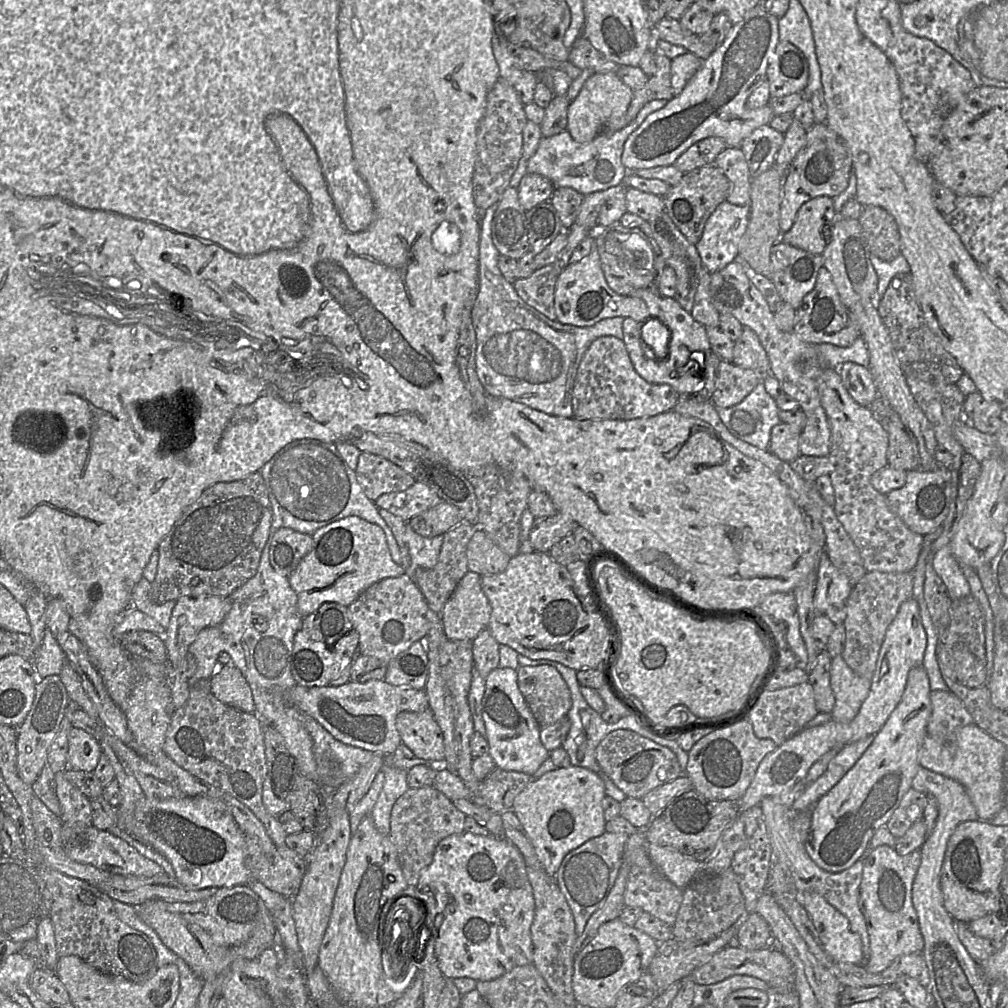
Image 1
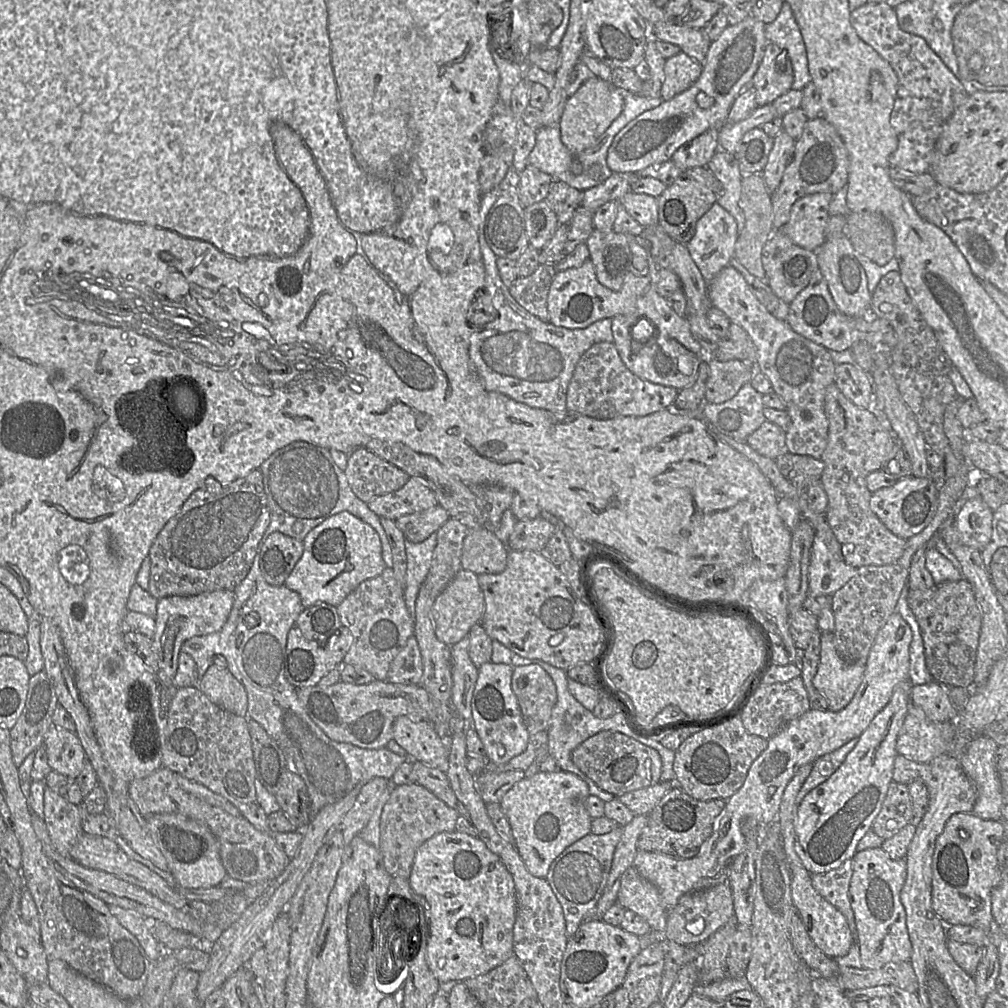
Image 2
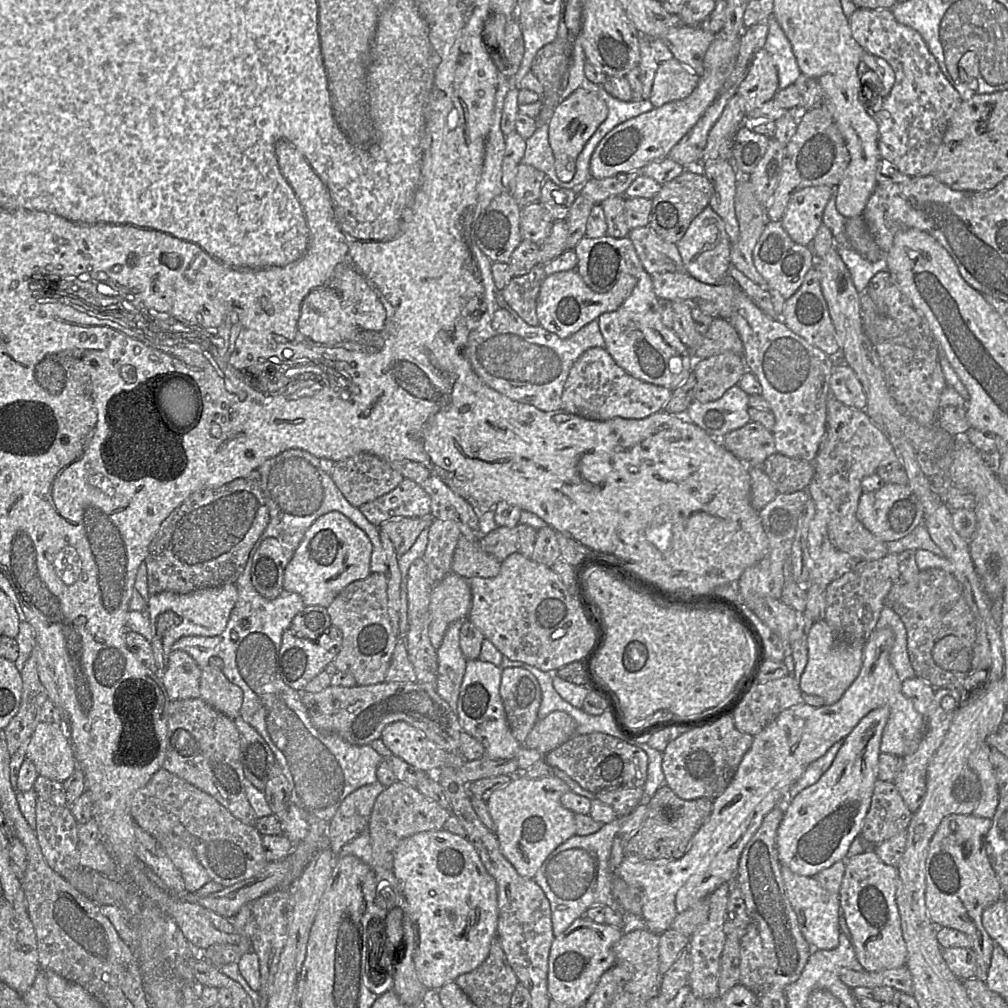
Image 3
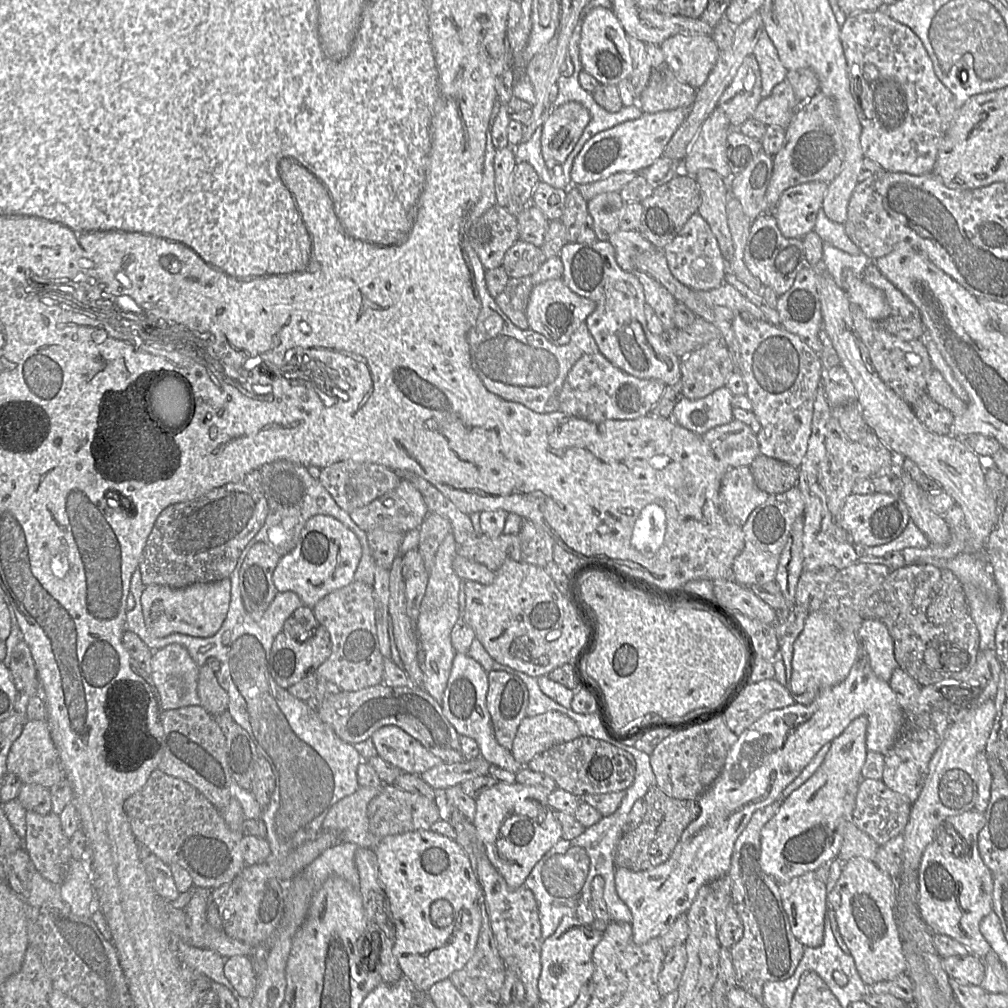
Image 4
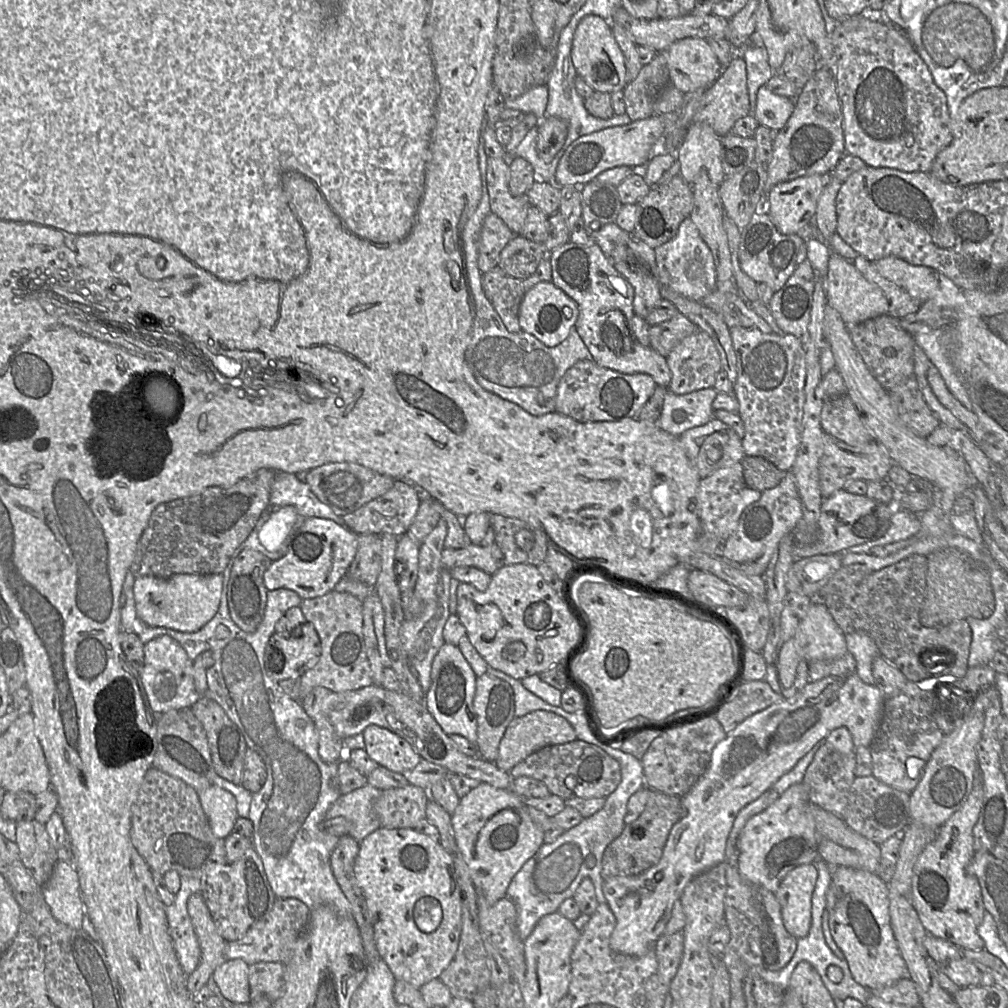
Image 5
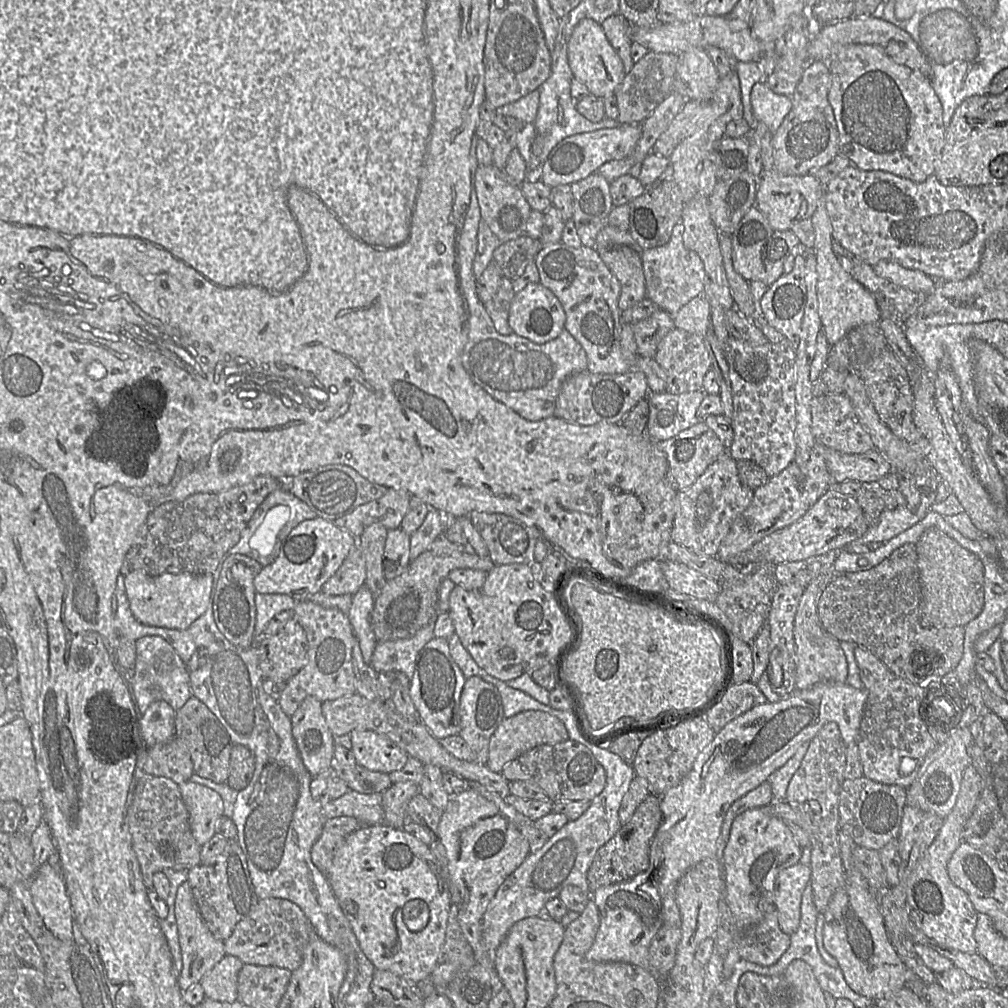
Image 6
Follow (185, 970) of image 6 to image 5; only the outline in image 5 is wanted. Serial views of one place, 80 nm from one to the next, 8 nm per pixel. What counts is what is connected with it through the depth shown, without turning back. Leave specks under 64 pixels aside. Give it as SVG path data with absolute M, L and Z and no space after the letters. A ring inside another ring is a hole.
M194 893L189 897L187 911L201 950L198 966L187 975L187 989L190 993L196 993L208 983L214 970L226 958L224 954L226 941L218 933L200 893Z

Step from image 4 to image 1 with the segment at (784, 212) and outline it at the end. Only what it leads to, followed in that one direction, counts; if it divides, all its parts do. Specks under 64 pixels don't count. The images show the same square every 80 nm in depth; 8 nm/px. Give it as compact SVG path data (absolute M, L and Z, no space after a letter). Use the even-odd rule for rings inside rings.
M813 198L800 207L792 227L783 233L781 239L812 254L821 255L837 219L833 198Z

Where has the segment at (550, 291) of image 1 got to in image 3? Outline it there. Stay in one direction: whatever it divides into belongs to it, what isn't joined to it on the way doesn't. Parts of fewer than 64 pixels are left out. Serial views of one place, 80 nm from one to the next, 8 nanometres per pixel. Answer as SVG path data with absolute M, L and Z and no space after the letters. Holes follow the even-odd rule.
M536 265L523 276L514 276L501 291L507 304L530 326L539 326L536 305L541 285L547 277L544 265Z

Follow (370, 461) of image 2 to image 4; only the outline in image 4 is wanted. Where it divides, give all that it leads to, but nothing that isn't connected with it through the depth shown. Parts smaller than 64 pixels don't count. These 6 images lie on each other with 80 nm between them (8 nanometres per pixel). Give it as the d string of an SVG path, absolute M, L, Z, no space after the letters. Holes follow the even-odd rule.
M341 461L319 469L318 479L336 504L347 513L393 490L401 481L397 472L375 463Z

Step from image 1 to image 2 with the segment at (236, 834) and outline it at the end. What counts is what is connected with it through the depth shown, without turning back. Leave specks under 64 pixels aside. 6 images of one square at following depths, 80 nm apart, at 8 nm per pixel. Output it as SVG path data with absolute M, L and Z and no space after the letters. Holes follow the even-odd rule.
M156 814L146 819L150 835L167 860L176 883L184 888L219 886L227 872L219 855L215 836L203 825L181 814Z

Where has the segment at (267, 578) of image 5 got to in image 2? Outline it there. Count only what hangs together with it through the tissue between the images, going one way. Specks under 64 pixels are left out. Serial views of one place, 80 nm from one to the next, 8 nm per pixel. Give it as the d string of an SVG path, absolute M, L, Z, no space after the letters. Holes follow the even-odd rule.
M347 511L324 520L302 541L303 554L284 585L299 594L304 608L319 603L337 607L362 582L381 575L387 568L377 532Z

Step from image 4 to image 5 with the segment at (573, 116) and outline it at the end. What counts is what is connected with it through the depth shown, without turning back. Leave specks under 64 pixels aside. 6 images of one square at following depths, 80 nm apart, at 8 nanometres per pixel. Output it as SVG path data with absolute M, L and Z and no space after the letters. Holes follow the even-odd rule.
M545 117L539 122L537 152L547 165L560 151L565 151L567 134L566 122L558 117Z

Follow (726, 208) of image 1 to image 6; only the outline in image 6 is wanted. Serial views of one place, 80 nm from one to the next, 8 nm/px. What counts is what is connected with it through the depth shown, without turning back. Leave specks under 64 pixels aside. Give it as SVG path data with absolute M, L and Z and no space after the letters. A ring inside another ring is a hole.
M679 222L672 231L670 240L663 246L641 251L646 283L646 299L654 302L659 309L674 316L691 299L703 295L704 265L699 255L686 248L683 243L684 227Z

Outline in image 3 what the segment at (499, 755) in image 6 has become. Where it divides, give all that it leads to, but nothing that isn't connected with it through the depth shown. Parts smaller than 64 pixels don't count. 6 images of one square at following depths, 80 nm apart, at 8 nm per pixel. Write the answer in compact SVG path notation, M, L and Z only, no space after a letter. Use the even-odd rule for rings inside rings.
M551 712L535 723L521 746L546 755L574 737L576 727L576 721L566 712Z

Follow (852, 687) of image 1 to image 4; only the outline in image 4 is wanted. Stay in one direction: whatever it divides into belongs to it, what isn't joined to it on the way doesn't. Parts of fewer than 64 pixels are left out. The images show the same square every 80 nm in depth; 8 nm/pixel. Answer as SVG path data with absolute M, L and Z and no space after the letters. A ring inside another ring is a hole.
M822 610L809 612L804 628L794 642L789 690L792 694L819 693L844 681L862 654L855 633L845 630Z

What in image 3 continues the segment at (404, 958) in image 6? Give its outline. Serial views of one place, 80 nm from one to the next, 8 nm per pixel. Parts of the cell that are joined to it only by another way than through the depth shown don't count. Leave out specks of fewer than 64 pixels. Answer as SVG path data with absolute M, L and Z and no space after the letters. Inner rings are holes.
M444 830L418 833L404 839L399 844L395 851L392 872L401 886L406 901L406 910L403 910L404 915L402 923L404 938L401 944L405 941L409 942L409 938L414 938L415 941L417 941L413 953L413 961L416 974L421 983L427 989L438 990L450 982L455 982L460 975L471 972L480 966L489 954L492 941L497 937L498 892L494 878L486 871L474 845L466 837L458 836Z

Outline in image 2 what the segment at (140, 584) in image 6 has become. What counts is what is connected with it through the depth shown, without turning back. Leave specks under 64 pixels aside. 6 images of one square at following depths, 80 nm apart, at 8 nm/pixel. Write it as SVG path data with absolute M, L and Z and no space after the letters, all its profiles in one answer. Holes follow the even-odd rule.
M231 590L205 592L193 596L168 596L158 599L155 616L155 634L153 650L158 658L158 675L162 681L170 682L177 671L178 657L182 644L195 636L202 636L219 631L226 623L235 593Z

